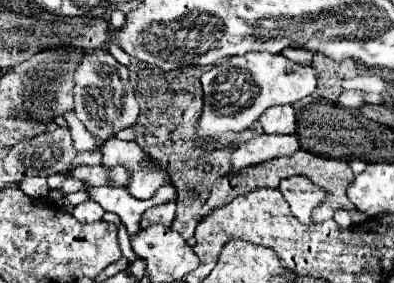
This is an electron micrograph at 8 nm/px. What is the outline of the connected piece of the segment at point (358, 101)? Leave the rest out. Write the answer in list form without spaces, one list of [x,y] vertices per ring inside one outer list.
[[[344,91],[338,97],[338,103],[342,107],[348,107],[348,109],[358,109],[358,107],[362,107],[366,103],[364,97],[366,97],[366,91]]]

